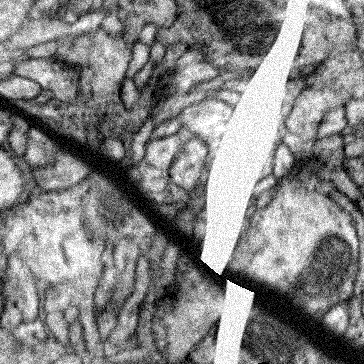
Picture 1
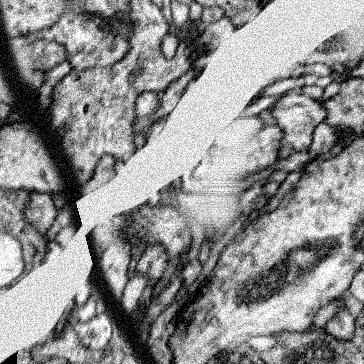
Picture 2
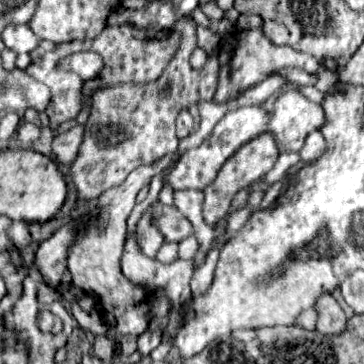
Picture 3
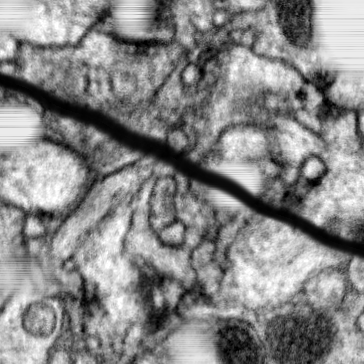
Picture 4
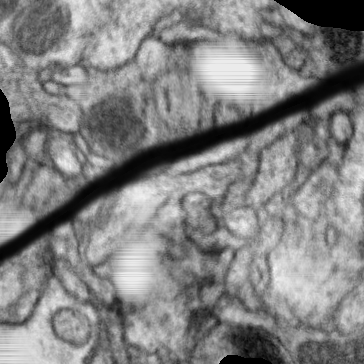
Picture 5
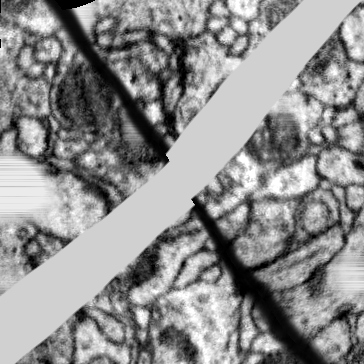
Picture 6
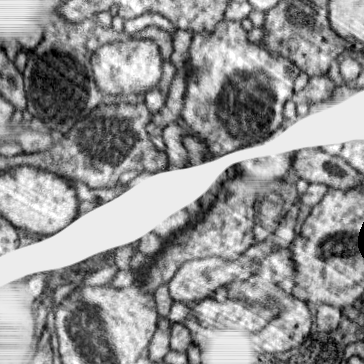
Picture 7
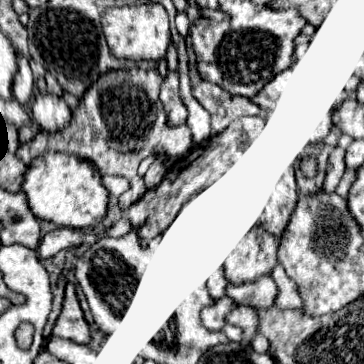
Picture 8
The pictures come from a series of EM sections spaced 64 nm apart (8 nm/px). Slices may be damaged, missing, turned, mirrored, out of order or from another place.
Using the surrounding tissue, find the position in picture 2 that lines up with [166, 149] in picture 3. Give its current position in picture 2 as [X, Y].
[129, 133]

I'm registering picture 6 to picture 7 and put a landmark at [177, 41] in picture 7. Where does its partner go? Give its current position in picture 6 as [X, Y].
[168, 52]

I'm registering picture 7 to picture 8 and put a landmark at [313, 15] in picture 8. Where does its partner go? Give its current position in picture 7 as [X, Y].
[307, 68]

